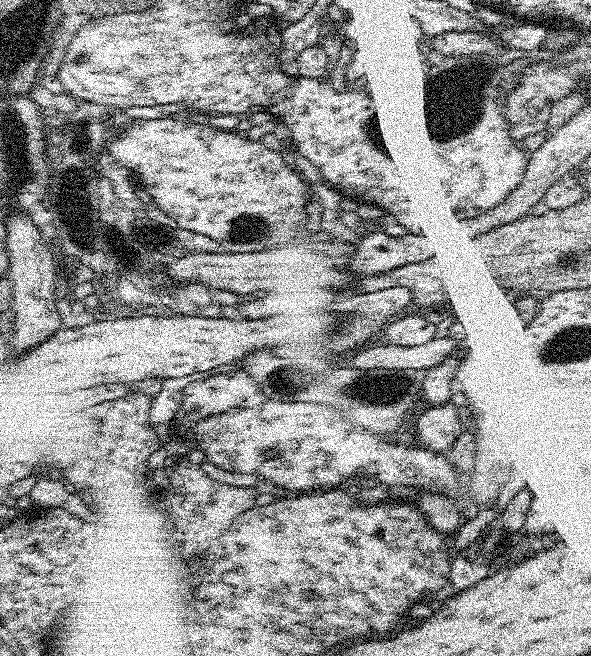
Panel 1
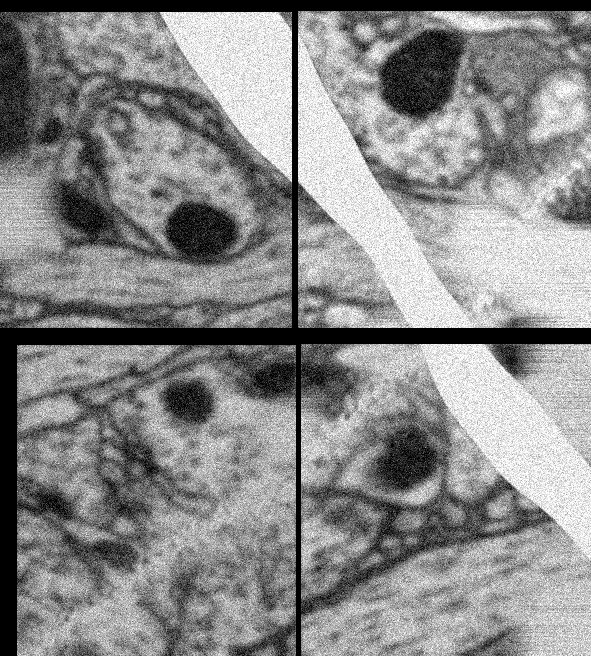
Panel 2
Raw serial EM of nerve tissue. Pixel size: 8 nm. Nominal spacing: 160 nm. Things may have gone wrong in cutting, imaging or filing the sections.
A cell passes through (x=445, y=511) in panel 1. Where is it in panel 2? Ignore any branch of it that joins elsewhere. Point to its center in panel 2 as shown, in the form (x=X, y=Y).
(x=405, y=463)

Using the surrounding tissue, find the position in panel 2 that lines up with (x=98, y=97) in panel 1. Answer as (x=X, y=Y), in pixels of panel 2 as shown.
(x=94, y=64)

